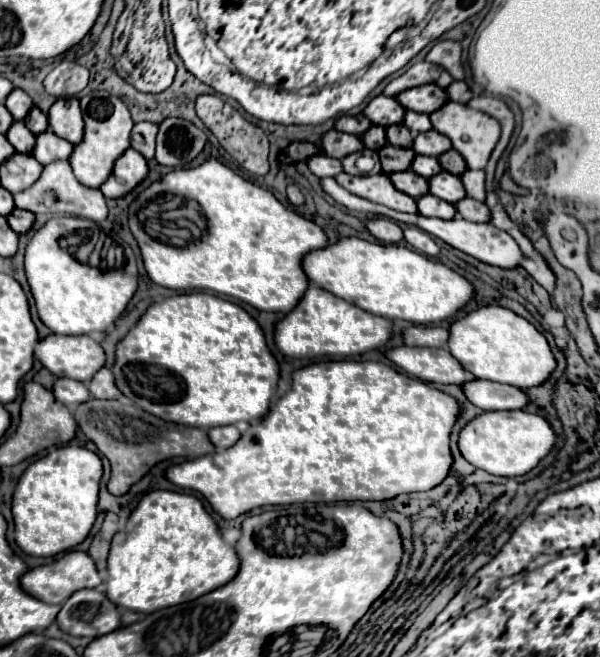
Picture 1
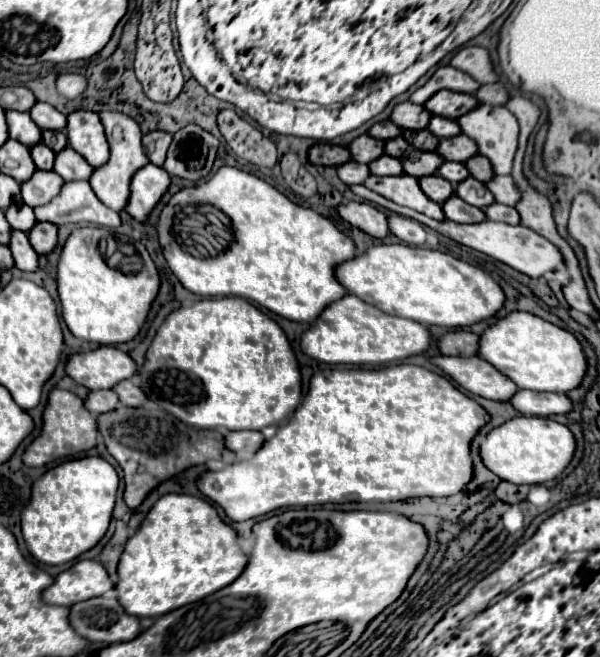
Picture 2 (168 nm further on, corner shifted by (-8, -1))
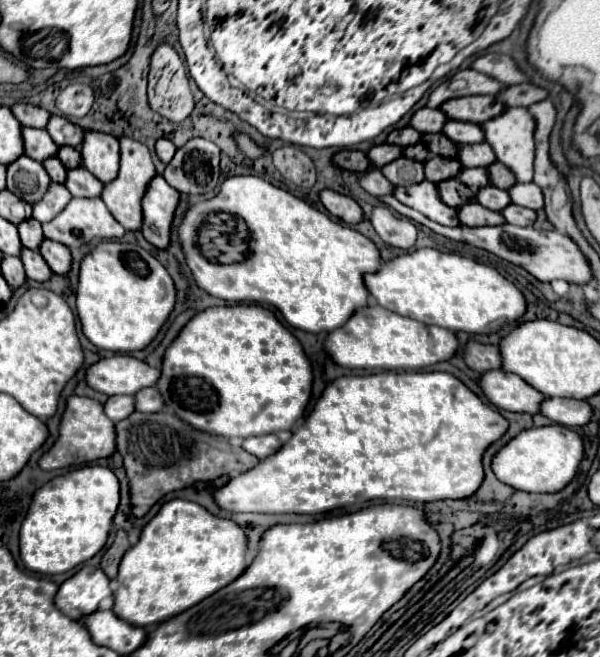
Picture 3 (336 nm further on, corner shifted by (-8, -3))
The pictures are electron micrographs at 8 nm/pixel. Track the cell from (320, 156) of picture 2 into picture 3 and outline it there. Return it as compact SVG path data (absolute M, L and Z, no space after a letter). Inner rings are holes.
M356 149L340 151L338 155L334 155L334 163L336 163L336 167L348 169L348 171L354 171L354 173L366 173L372 167L368 155L362 153L362 151L356 151Z

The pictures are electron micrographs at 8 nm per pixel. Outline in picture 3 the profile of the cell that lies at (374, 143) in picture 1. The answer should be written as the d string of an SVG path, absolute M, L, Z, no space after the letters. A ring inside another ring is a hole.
M418 143L418 145L406 147L406 149L404 149L404 157L408 157L408 159L414 159L414 161L420 161L420 163L424 163L424 161L426 161L426 157L428 157L428 149L426 149L422 143Z

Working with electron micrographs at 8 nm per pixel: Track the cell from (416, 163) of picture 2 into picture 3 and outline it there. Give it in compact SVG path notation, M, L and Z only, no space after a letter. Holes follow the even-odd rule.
M430 157L424 163L424 167L426 167L426 179L432 183L454 179L462 171L462 163L458 159L446 159L446 157Z

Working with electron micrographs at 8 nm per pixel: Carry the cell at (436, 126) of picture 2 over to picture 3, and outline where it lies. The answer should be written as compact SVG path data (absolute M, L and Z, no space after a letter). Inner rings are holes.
M450 119L442 133L458 145L474 145L474 143L484 141L484 129L482 125L476 125L476 123L464 123L464 121Z

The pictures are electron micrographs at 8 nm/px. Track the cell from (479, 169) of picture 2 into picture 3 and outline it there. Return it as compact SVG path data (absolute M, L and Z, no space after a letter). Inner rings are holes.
M496 161L494 165L488 167L488 173L490 173L490 183L498 189L510 189L514 183L516 183L516 177L514 173L500 161Z

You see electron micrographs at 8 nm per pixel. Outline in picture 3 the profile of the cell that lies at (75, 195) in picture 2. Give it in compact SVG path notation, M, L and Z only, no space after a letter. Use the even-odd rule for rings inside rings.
M74 197L70 205L66 205L66 209L54 221L50 221L50 225L42 225L42 227L46 239L58 241L70 249L84 247L94 239L122 239L122 235L126 233L122 225L112 217L112 213L106 209L102 199L78 199L78 197Z

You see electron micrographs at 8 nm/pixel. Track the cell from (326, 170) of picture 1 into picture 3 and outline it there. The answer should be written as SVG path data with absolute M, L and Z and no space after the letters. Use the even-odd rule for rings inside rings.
M370 169L370 173L364 173L360 179L362 189L366 189L370 195L392 195L394 193L394 185L380 173L380 169Z

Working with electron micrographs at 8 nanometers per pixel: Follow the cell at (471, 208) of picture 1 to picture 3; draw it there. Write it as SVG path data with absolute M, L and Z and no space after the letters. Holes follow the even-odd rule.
M508 205L502 215L506 217L508 223L512 225L520 225L520 227L526 227L526 225L532 225L536 221L536 211L534 209L526 209L526 207L520 207L520 205Z

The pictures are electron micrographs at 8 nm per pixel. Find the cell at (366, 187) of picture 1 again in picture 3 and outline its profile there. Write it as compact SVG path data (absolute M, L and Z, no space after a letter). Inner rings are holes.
M422 181L422 183L412 185L412 187L396 187L394 197L400 203L420 211L422 215L426 215L428 219L432 219L432 221L436 221L440 225L448 225L448 227L458 227L460 225L458 211L448 207L440 199L436 183Z

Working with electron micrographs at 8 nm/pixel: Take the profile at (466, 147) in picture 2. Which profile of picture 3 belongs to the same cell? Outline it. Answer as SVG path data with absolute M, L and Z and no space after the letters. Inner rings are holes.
M476 143L460 147L458 159L464 167L490 167L496 161L496 153L488 143Z

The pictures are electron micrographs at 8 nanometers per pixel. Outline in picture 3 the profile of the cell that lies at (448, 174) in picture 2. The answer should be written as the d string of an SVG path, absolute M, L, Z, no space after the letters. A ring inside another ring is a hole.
M464 169L462 175L458 175L458 179L474 191L490 185L490 175L486 169Z

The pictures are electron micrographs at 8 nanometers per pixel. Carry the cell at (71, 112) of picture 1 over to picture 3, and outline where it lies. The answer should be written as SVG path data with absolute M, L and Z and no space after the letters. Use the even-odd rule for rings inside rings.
M86 131L80 153L82 153L82 165L94 177L98 177L102 183L114 181L114 177L118 175L118 163L120 163L118 139L106 137L104 133Z

